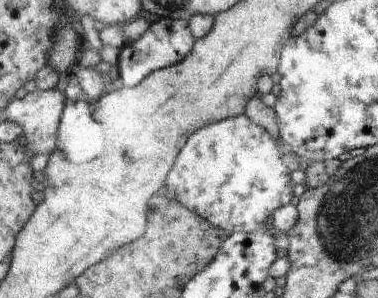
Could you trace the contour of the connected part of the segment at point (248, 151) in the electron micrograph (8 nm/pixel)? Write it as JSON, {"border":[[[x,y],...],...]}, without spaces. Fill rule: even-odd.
{"border":[[[241,113],[237,117],[206,125],[189,135],[167,175],[165,188],[174,192],[174,197],[185,209],[197,213],[198,217],[207,220],[213,227],[224,229],[230,234],[269,231],[271,225],[267,225],[266,221],[272,213],[296,201],[291,171],[281,162],[283,149],[265,127],[251,121],[245,113]]]}

